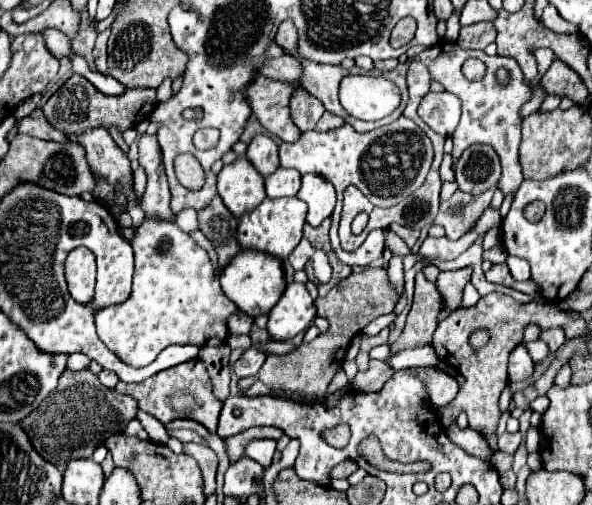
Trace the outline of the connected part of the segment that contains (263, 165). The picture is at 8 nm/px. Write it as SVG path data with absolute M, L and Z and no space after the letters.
M258 134L252 138L252 142L248 144L248 152L246 158L252 162L252 166L266 178L270 176L278 166L278 146L270 136Z

